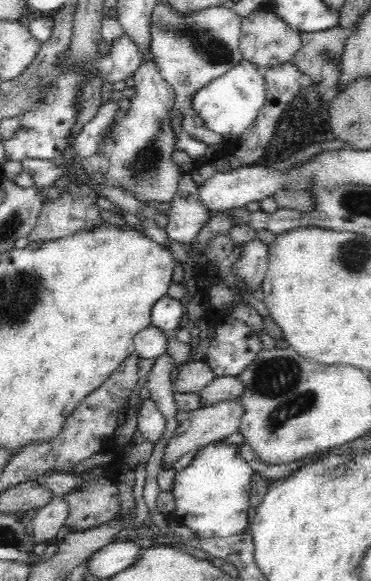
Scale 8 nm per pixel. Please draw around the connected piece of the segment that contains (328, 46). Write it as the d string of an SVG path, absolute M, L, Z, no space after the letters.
M339 25L318 32L301 33L301 48L292 61L300 73L308 75L311 83L323 80L323 67L338 61L350 32Z

